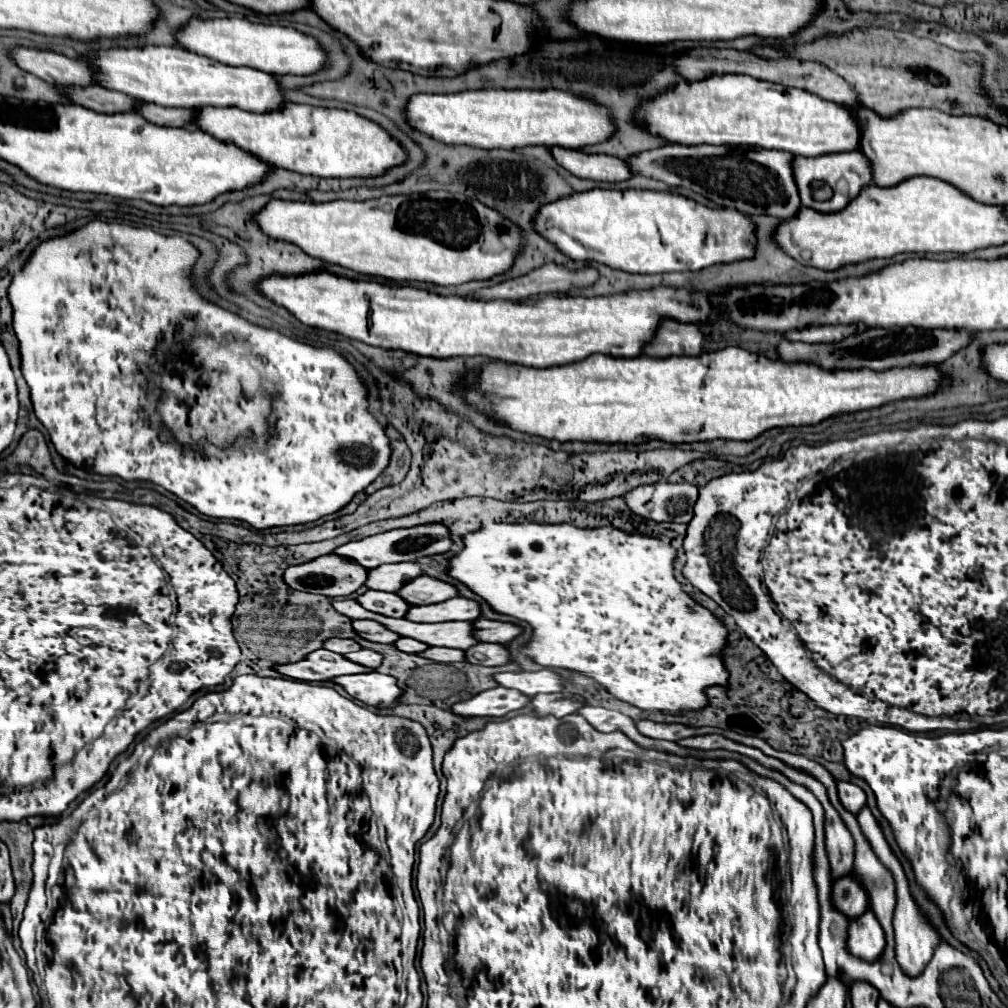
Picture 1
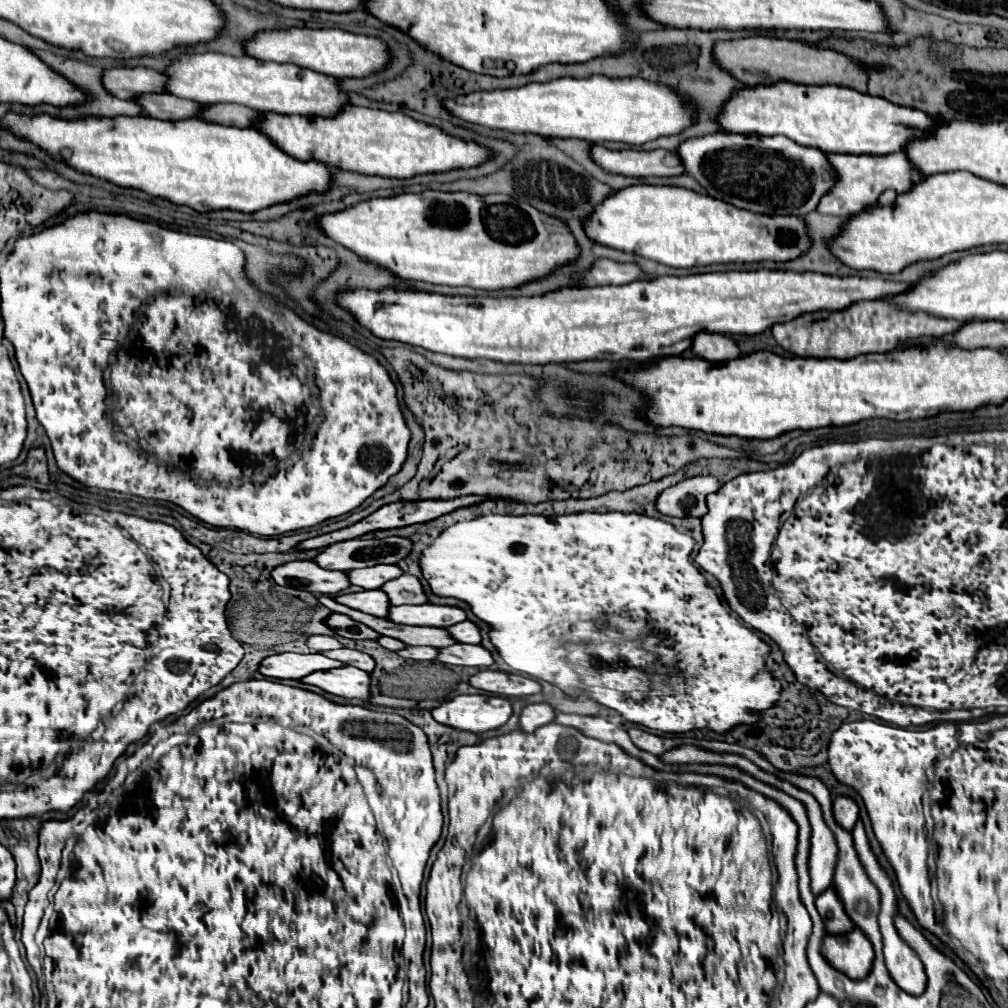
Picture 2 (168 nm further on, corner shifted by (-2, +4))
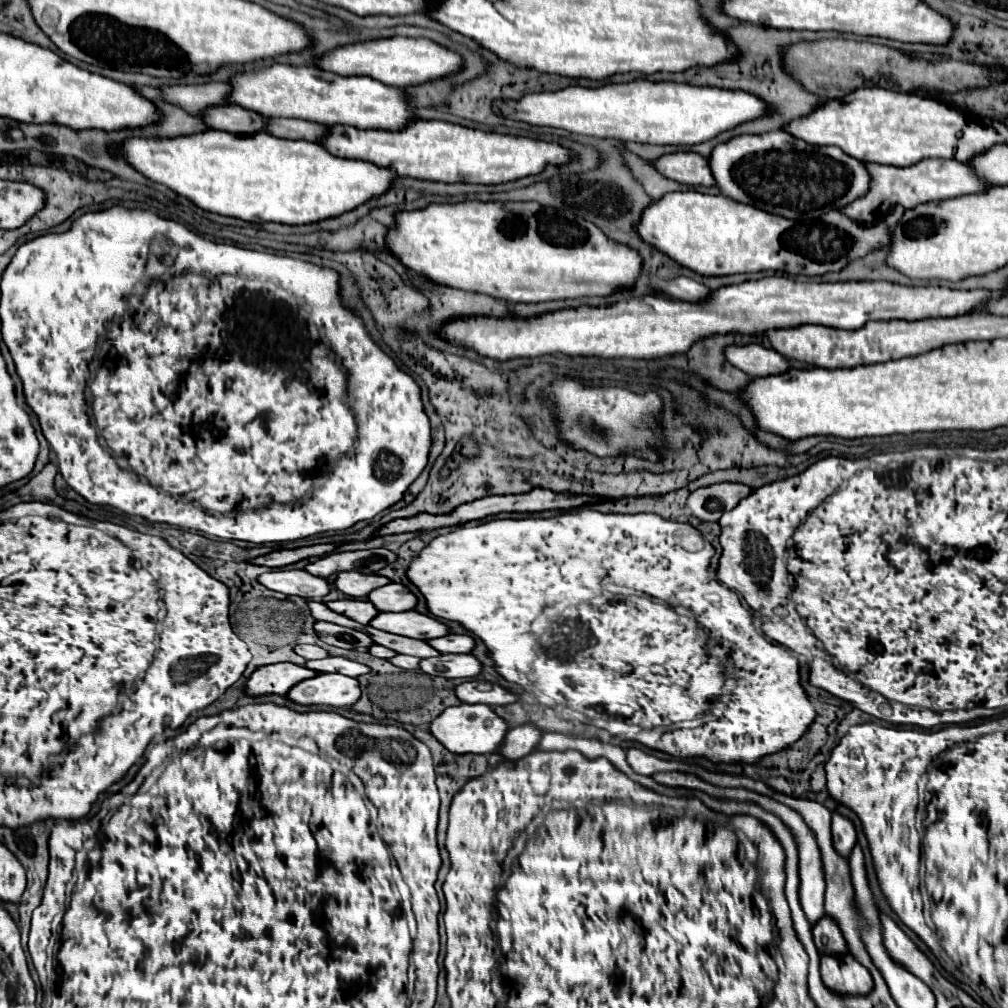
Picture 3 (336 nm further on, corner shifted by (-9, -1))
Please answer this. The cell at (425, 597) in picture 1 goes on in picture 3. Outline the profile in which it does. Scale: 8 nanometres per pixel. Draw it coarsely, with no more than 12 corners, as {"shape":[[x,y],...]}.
{"shape":[[387,584],[367,596],[379,612],[405,612],[417,596],[405,584]]}

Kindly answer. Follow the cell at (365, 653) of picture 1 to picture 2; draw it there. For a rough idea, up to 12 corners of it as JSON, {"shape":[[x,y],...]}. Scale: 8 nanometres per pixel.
{"shape":[[356,649],[326,651],[326,657],[344,665],[372,671],[374,661]]}

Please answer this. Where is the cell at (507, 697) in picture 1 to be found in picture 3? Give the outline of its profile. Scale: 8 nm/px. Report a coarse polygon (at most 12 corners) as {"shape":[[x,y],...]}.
{"shape":[[487,704],[445,708],[429,724],[447,750],[491,754],[509,726]]}

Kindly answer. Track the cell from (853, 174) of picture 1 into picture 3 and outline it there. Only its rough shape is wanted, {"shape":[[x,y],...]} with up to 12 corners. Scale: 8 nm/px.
{"shape":[[865,164],[871,190],[841,214],[877,222],[915,208],[989,188],[967,164]]}

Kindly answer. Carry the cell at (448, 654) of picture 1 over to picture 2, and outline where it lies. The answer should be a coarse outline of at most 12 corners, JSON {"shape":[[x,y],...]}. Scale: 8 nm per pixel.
{"shape":[[404,647],[400,657],[432,661],[438,649]]}

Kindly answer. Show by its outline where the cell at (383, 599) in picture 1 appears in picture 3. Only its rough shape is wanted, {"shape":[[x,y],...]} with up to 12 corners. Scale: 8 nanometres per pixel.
{"shape":[[369,600],[327,602],[339,614],[369,624],[379,610]]}

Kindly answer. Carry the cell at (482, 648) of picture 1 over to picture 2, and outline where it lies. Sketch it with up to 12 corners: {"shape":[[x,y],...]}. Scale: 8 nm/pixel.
{"shape":[[482,645],[438,649],[436,661],[460,667],[490,667]]}

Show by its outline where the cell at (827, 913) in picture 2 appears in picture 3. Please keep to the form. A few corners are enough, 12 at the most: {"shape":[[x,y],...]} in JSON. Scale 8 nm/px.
{"shape":[[833,918],[813,926],[819,954],[845,954],[847,942]]}

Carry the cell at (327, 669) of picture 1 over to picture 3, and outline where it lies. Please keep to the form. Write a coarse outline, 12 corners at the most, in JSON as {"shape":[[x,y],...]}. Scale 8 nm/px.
{"shape":[[293,662],[257,668],[247,694],[287,694],[315,676]]}

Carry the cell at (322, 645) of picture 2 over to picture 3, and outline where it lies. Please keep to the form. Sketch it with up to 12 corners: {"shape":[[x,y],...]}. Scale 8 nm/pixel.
{"shape":[[297,644],[295,652],[307,660],[329,656],[315,644]]}

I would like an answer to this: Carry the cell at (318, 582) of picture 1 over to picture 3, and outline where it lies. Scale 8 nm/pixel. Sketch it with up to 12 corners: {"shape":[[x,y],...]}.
{"shape":[[273,570],[259,576],[269,590],[321,598],[331,582],[305,570]]}

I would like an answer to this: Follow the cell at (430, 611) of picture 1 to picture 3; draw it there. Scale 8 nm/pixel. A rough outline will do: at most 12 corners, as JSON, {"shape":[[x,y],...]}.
{"shape":[[417,610],[377,614],[371,626],[431,640],[447,624]]}

